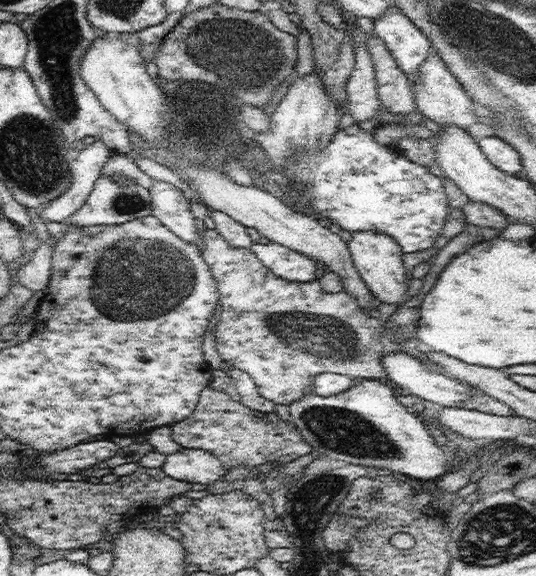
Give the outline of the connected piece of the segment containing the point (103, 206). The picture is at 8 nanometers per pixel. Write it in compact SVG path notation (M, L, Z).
M102 175L95 181L92 192L85 203L75 210L69 217L69 223L80 228L87 226L102 226L124 224L133 219L139 219L152 213L151 196L149 190L138 184L123 185L113 181L110 176Z

